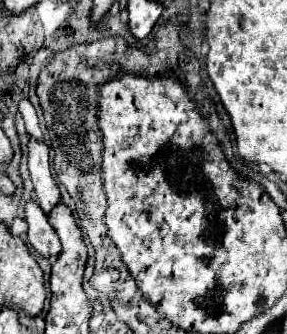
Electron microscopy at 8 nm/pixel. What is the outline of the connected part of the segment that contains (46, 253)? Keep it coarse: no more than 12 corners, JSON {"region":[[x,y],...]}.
{"region":[[36,201],[24,215],[28,243],[42,257],[56,257],[60,239]]}

